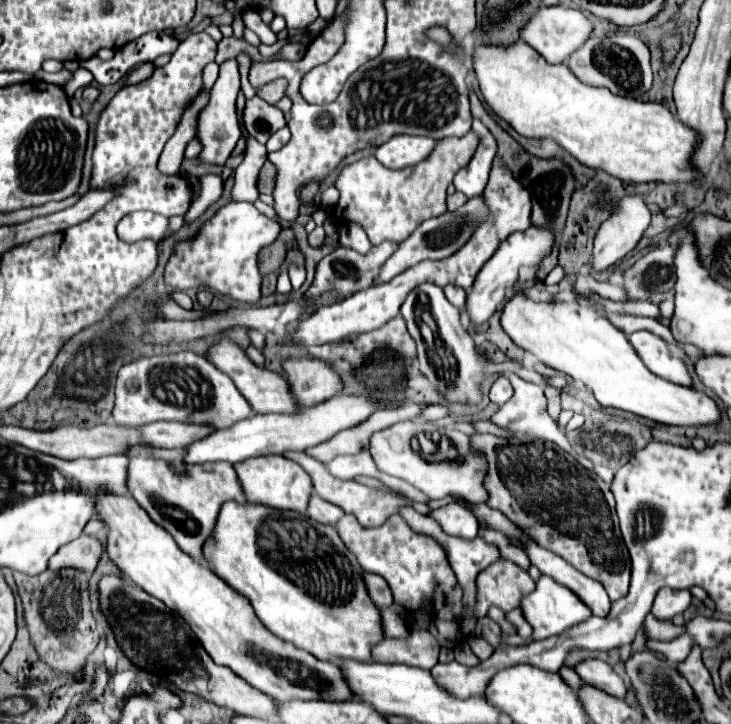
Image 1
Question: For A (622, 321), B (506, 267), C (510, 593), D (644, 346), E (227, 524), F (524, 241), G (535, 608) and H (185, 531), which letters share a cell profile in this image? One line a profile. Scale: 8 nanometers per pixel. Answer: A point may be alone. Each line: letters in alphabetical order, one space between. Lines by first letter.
A
B F
C
D
E
G
H

